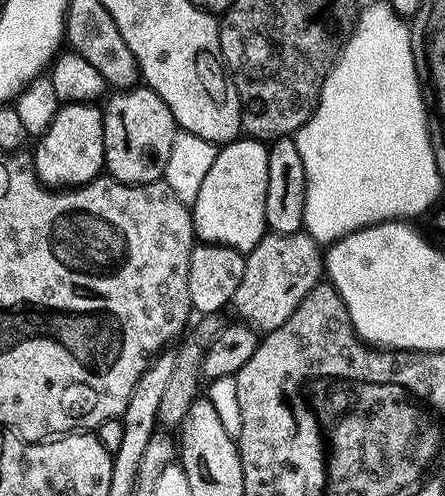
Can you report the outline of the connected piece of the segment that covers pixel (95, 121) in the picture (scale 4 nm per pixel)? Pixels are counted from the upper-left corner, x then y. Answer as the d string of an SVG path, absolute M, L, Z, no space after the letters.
M67 103L58 106L51 125L36 140L37 148L31 151L33 168L39 181L54 189L81 187L105 171L105 150L103 149L103 111L97 103Z

